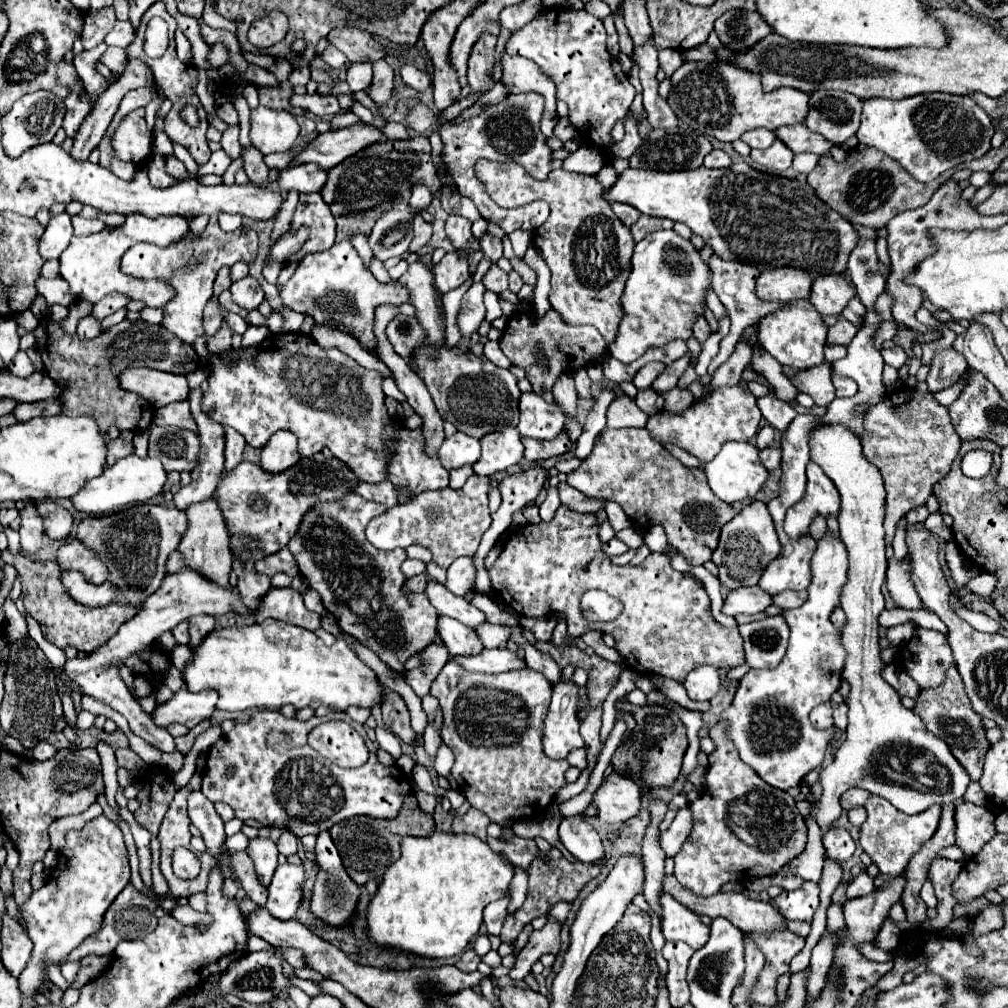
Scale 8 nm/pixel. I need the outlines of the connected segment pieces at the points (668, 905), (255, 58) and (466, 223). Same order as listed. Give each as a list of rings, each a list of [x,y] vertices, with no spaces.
[[[666,892],[660,894],[660,906],[662,906],[660,926],[666,940],[682,940],[690,944],[694,950],[706,944],[710,928],[700,922],[698,914],[688,910],[684,904],[680,904]]]
[[[241,49],[242,55],[246,60],[250,63],[254,63],[264,69],[267,69],[275,64],[276,58],[270,55],[261,55],[261,54],[253,54],[248,51],[244,51]]]
[[[448,216],[446,234],[456,248],[464,248],[472,242],[472,222],[462,216]]]

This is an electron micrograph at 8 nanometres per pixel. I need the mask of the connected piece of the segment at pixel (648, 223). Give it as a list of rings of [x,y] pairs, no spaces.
[[[642,214],[640,220],[630,228],[630,232],[632,232],[632,236],[634,236],[634,242],[640,242],[646,234],[652,234],[652,232],[656,232],[656,230],[672,229],[673,226],[674,222],[670,219]]]

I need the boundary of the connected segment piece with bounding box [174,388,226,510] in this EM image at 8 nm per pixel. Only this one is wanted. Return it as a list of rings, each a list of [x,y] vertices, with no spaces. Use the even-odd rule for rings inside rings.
[[[196,388],[192,394],[190,394],[190,408],[192,408],[192,414],[194,414],[194,420],[200,428],[200,456],[198,456],[198,464],[194,466],[194,470],[190,472],[192,476],[192,482],[188,486],[184,486],[178,494],[174,494],[174,506],[180,508],[180,510],[186,510],[186,506],[194,504],[194,502],[202,502],[206,498],[210,498],[214,492],[216,492],[216,486],[218,486],[218,480],[222,478],[222,472],[224,472],[224,426],[214,422],[210,418],[210,414],[206,414],[202,410],[202,390]]]

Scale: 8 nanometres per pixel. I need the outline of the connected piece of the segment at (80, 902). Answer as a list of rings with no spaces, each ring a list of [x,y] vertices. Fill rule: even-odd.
[[[104,814],[86,822],[82,830],[66,834],[66,846],[58,854],[56,868],[48,874],[46,884],[36,890],[22,908],[26,918],[26,932],[34,942],[28,966],[18,976],[22,996],[34,1000],[44,992],[44,978],[48,978],[46,964],[60,966],[68,954],[78,948],[88,936],[102,926],[104,914],[130,880],[128,852],[120,828]]]

